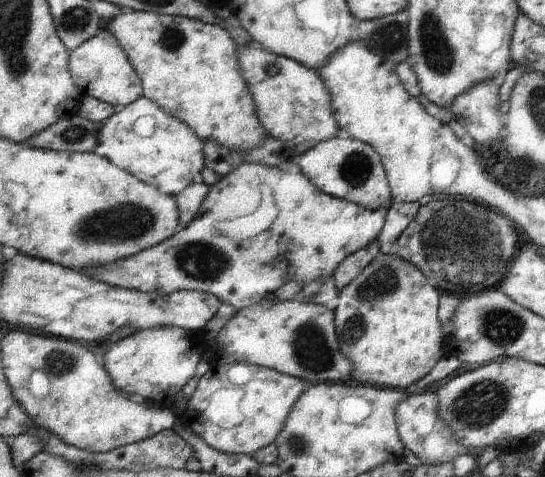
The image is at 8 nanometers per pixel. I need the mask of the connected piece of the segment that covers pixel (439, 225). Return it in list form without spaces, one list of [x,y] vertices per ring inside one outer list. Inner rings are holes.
[[[437,199],[420,207],[415,219],[401,233],[396,242],[399,245],[396,256],[418,267],[431,279],[431,285],[440,291],[459,291],[463,287],[483,285],[487,281],[489,283],[485,288],[489,285],[499,288],[502,279],[497,283],[497,275],[501,277],[509,270],[517,253],[517,233],[520,232],[506,216],[497,215],[483,205],[467,203],[463,199]]]

